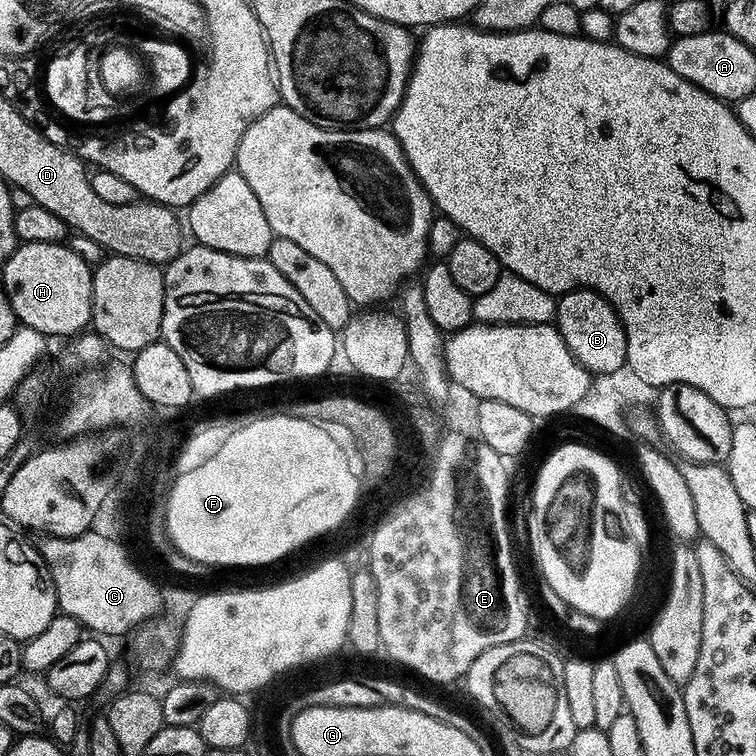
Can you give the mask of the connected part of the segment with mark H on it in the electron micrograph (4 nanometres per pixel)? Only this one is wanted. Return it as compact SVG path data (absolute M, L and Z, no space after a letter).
M21 243L2 266L2 272L2 286L23 327L38 330L45 338L72 338L91 325L93 269L67 243Z

